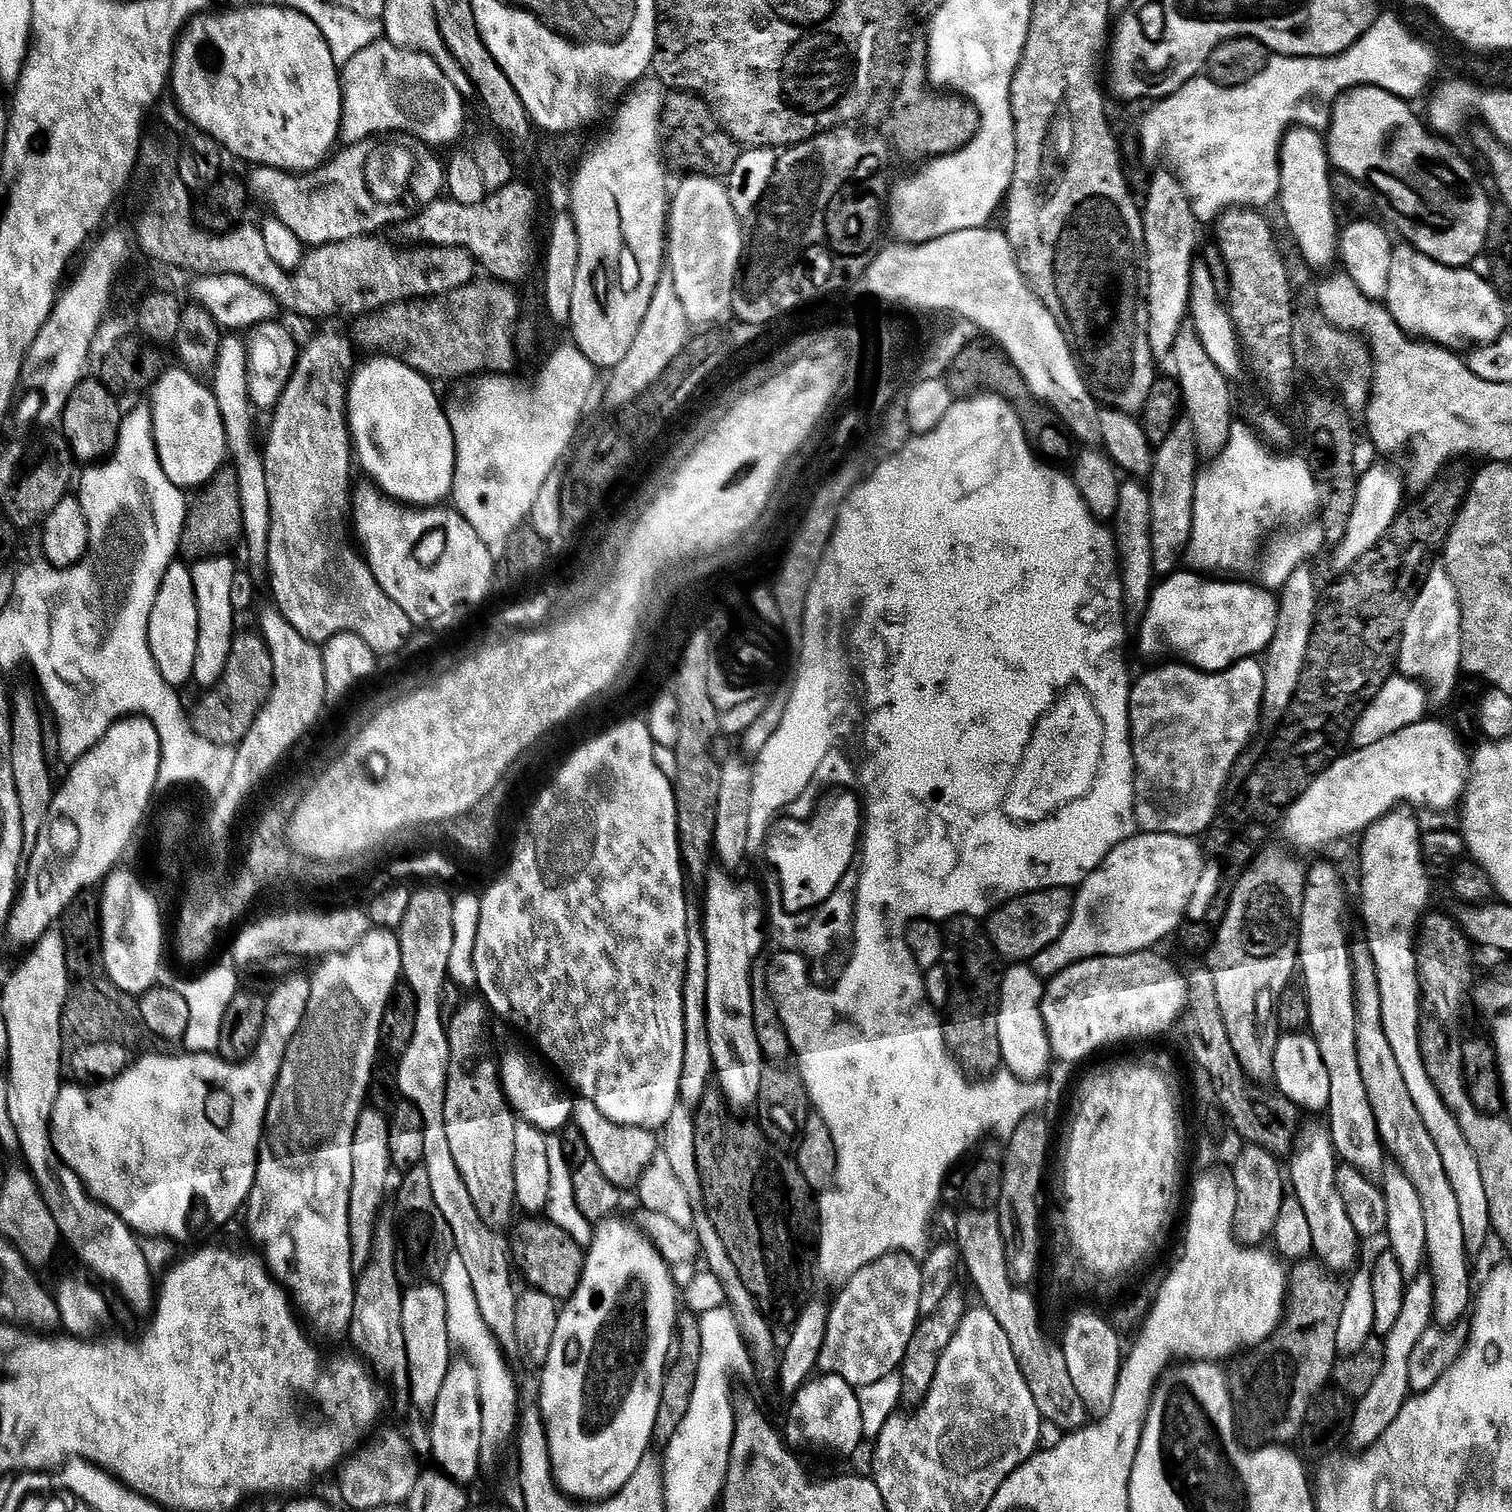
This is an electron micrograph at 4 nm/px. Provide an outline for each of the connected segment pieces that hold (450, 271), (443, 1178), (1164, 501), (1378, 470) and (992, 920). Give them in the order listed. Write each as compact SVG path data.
M368 235L313 247L295 273L296 288L304 296L288 304L296 304L305 321L332 316L339 308L365 308L371 314L392 304L441 296L477 279L477 258L464 248L397 246L378 239Z
M425 1148L425 1158L423 1167L428 1168L426 1171L426 1182L430 1187L432 1194L432 1203L435 1204L437 1212L440 1213L443 1223L448 1224L450 1231L456 1235L456 1240L460 1243L459 1255L462 1257L465 1264L468 1265L470 1272L470 1282L472 1289L476 1295L476 1301L480 1307L482 1318L486 1322L486 1326L496 1336L496 1341L500 1343L500 1347L505 1353L519 1353L521 1351L520 1339L516 1336L518 1330L518 1310L516 1304L518 1301L518 1288L512 1285L512 1272L514 1276L514 1264L510 1259L510 1244L507 1239L504 1240L503 1235L497 1234L493 1229L489 1228L484 1223L484 1219L476 1211L474 1202L470 1196L470 1190L466 1186L466 1182L462 1178L462 1174L458 1170L458 1166L454 1162L454 1154L450 1152L450 1148Z
M1181 418L1170 430L1170 438L1155 449L1150 473L1153 504L1153 570L1157 577L1171 576L1185 559L1190 534L1194 526L1194 486L1196 473L1202 467L1202 457L1191 419Z
M1378 464L1361 473L1357 481L1354 509L1350 514L1349 525L1346 526L1342 542L1333 549L1337 573L1353 571L1360 560L1367 559L1370 550L1381 541L1403 511L1406 502L1404 488L1406 489L1406 480L1403 473L1386 464Z
M1043 888L1041 892L1027 892L1024 896L1019 896L997 908L986 920L986 935L995 946L996 951L1008 962L1030 962L1046 946L1053 944L1057 938L1066 930L1066 926L1072 917L1072 906L1074 896L1066 888Z

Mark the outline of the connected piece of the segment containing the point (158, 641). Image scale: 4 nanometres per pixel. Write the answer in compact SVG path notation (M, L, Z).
M173 562L162 578L154 610L150 614L148 641L154 660L162 676L173 688L183 689L183 684L194 677L194 662L198 658L198 602L194 594L194 578L186 563Z

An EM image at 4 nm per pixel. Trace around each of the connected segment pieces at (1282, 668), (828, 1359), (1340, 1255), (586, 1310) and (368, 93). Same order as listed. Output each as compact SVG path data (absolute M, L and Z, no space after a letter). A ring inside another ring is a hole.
M1306 564L1296 568L1278 592L1278 622L1264 658L1266 690L1263 692L1263 715L1267 719L1285 717L1291 709L1312 646L1312 634L1322 606L1322 594L1319 594L1316 578L1309 568Z
M892 1252L858 1270L839 1289L840 1297L827 1309L828 1325L819 1361L819 1371L842 1378L859 1390L897 1371L910 1340L922 1321L919 1306L923 1292L921 1261L903 1252Z
M1308 1124L1299 1129L1294 1140L1292 1156L1292 1172L1290 1168L1290 1188L1302 1202L1306 1210L1306 1218L1310 1221L1312 1235L1312 1251L1321 1264L1333 1273L1341 1274L1347 1268L1355 1269L1356 1255L1360 1252L1361 1237L1356 1235L1354 1222L1350 1222L1350 1214L1346 1210L1346 1202L1342 1202L1342 1194L1338 1190L1336 1169L1338 1155L1329 1132L1329 1125Z
M613 1214L595 1225L592 1242L586 1248L582 1278L578 1282L578 1290L563 1305L558 1326L554 1332L554 1342L550 1348L548 1360L542 1365L544 1372L540 1376L540 1400L538 1407L543 1416L543 1427L547 1431L546 1450L551 1461L555 1483L565 1496L576 1502L608 1502L633 1477L641 1463L649 1459L648 1447L652 1444L652 1435L660 1424L660 1408L664 1402L664 1377L670 1371L670 1360L674 1352L676 1339L676 1322L682 1311L682 1296L676 1292L676 1280L672 1277L673 1269L664 1260L652 1241L635 1223L628 1220L619 1220L619 1215Z
M381 38L376 44L366 46L366 50L358 50L358 54L354 54L354 58L343 65L342 83L344 117L340 123L340 140L345 145L360 143L371 136L384 138L387 132L394 132L393 134L403 134L437 146L436 144L454 143L464 132L466 97L454 86L454 82L450 82L436 59L424 52L399 48L386 38Z

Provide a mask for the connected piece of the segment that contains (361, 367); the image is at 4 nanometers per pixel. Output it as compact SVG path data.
M372 354L369 360L364 360L355 365L352 379L348 381L348 427L354 445L354 456L358 461L358 468L365 472L367 479L375 484L385 496L405 506L413 508L430 508L440 506L452 495L452 483L456 477L456 447L454 446L454 434L448 421L448 413L445 405L440 405L440 396L435 392L433 381L424 376L418 370L414 370L397 356L391 354Z

